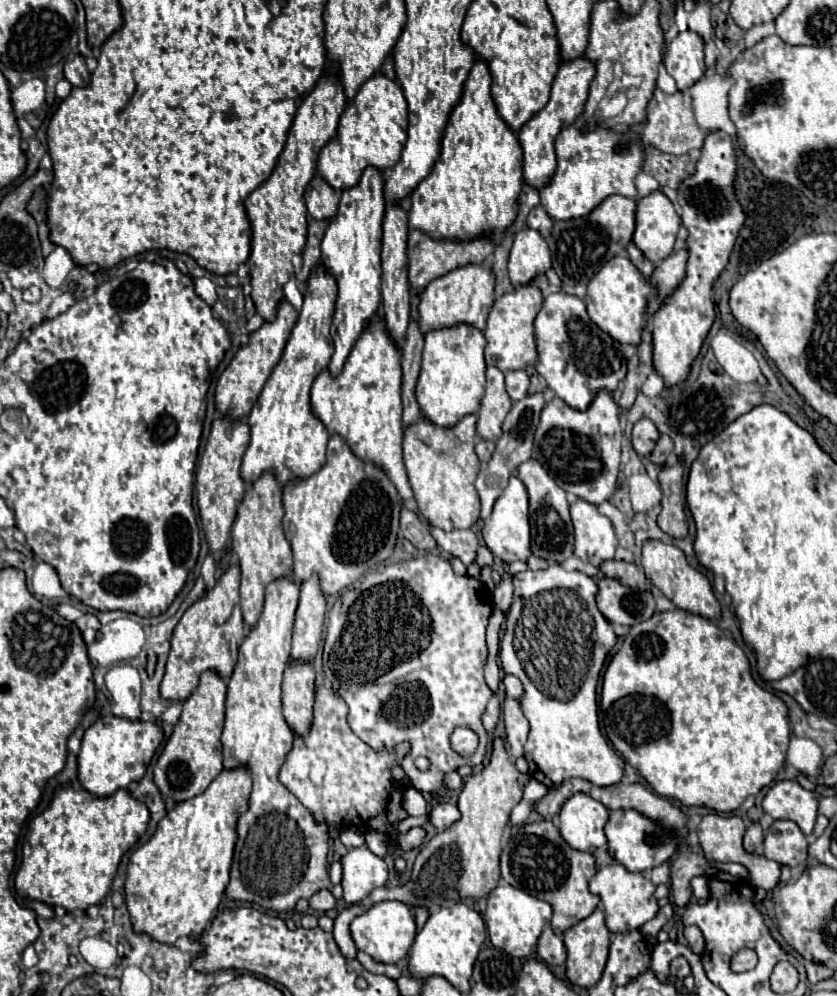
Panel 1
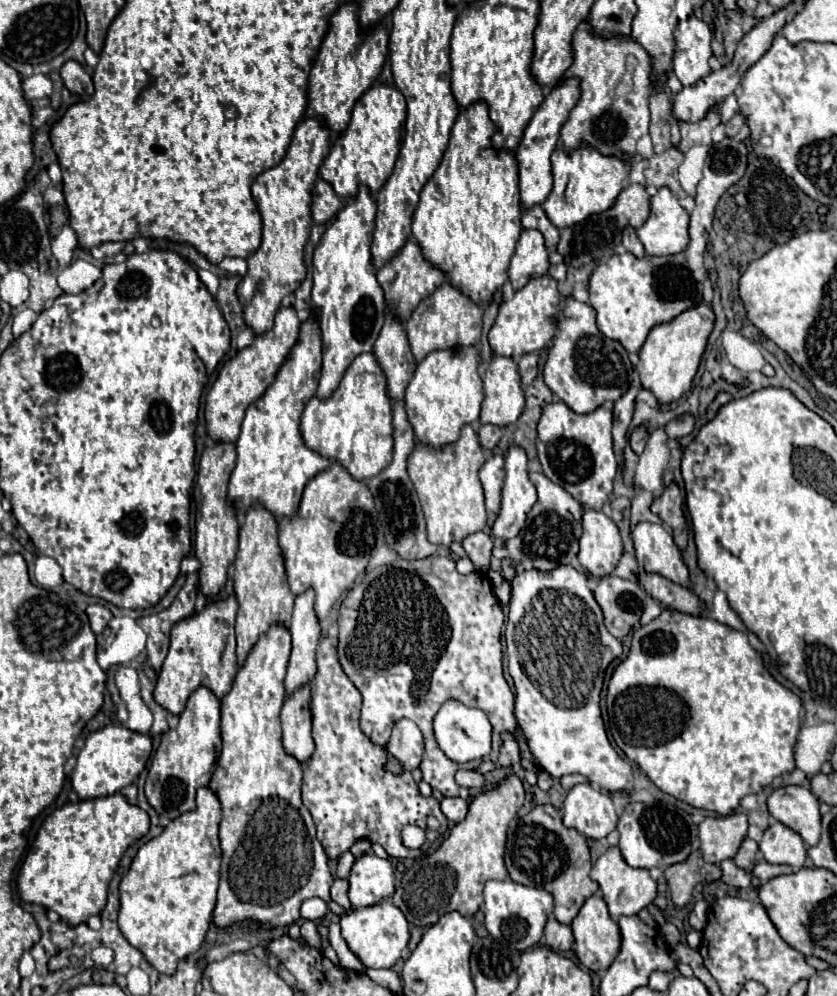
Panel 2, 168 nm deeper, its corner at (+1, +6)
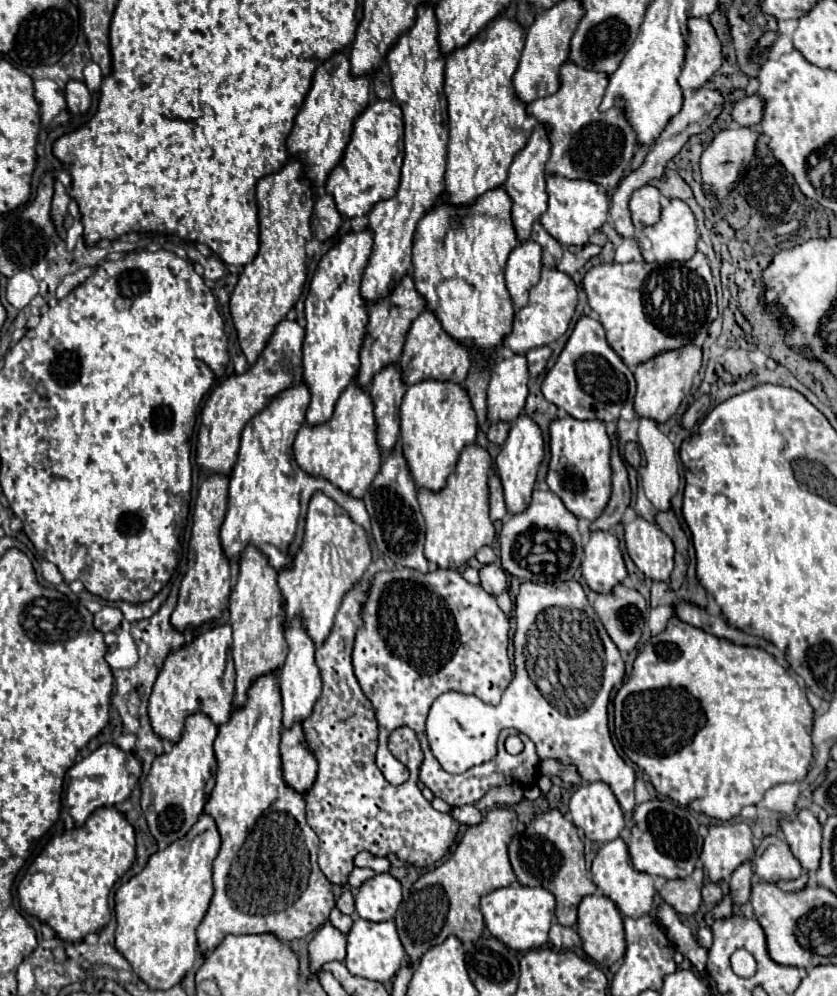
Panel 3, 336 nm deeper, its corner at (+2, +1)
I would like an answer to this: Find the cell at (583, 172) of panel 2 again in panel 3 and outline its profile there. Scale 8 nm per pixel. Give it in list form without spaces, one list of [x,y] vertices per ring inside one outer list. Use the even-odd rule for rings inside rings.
[[[552,175],[546,179],[546,191],[548,209],[540,217],[540,223],[560,245],[586,245],[588,237],[606,223],[610,203],[606,193],[594,181],[572,181],[560,175]]]

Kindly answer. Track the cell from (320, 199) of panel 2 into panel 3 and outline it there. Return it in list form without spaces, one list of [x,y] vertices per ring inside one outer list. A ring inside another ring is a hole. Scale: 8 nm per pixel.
[[[324,193],[322,197],[316,199],[314,205],[314,213],[310,221],[312,233],[318,241],[326,241],[340,229],[340,225],[342,225],[342,215],[338,213],[334,199],[328,193]]]

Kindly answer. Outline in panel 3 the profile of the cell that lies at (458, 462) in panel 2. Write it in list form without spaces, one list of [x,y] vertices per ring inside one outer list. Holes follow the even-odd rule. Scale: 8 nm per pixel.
[[[466,445],[458,457],[454,471],[448,475],[446,485],[432,493],[430,489],[418,489],[418,503],[426,519],[426,549],[424,557],[442,567],[462,567],[482,545],[492,545],[496,531],[488,517],[488,473],[490,455],[480,445]]]

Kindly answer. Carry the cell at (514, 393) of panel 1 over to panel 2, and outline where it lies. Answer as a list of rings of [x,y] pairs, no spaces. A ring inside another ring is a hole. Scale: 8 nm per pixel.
[[[531,352],[531,354],[523,354],[519,358],[519,374],[521,374],[521,382],[523,386],[531,384],[537,376],[537,362],[539,362],[539,352]]]

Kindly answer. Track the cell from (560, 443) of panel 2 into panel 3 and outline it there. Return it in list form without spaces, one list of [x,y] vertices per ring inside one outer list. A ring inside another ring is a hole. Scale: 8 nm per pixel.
[[[574,417],[552,421],[546,483],[576,517],[594,521],[604,511],[610,499],[610,449],[612,445],[604,421],[578,421]]]

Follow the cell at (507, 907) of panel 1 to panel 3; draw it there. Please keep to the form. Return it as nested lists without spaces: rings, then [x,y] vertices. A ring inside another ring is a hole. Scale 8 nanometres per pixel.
[[[508,885],[496,889],[480,899],[480,907],[488,931],[514,951],[536,949],[548,941],[548,929],[554,915],[554,905],[556,901],[550,891],[542,887],[522,887],[522,885]]]

